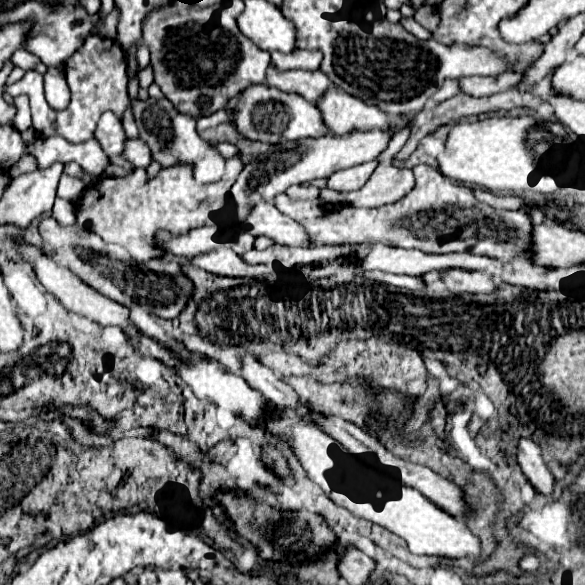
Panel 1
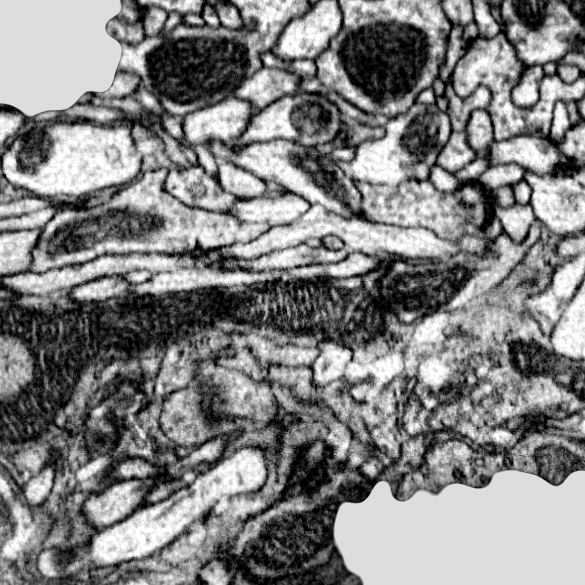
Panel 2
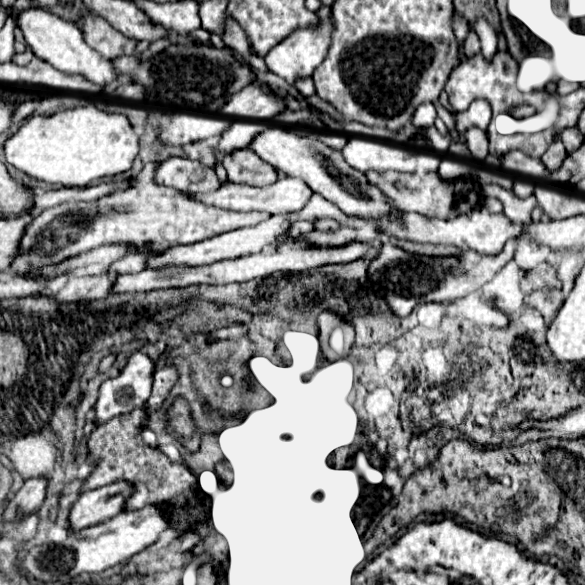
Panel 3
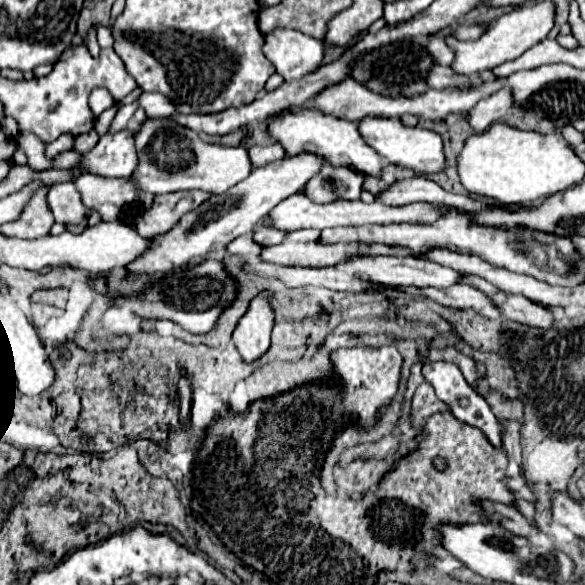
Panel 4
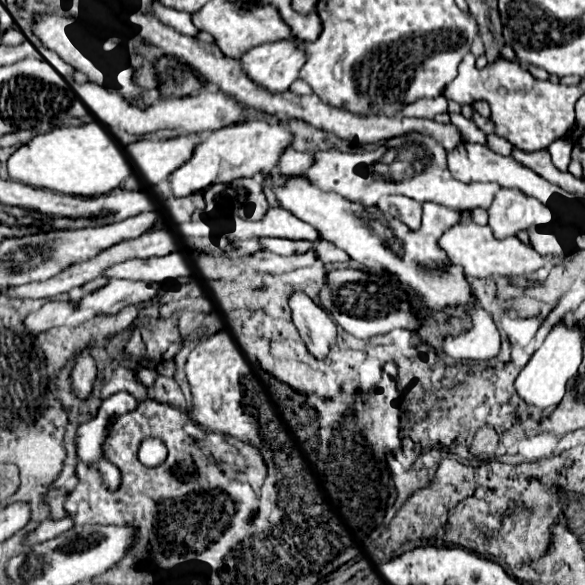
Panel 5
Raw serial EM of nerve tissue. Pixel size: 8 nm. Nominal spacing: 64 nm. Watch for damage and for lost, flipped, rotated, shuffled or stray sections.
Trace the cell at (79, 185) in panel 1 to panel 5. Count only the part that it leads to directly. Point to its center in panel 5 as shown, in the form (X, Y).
(510, 211)

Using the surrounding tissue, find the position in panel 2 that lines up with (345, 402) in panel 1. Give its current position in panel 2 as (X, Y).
(239, 402)

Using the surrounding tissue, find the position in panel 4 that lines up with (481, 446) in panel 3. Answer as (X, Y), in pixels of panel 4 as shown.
(104, 452)

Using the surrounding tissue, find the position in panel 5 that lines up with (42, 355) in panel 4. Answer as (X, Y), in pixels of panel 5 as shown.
(537, 358)

